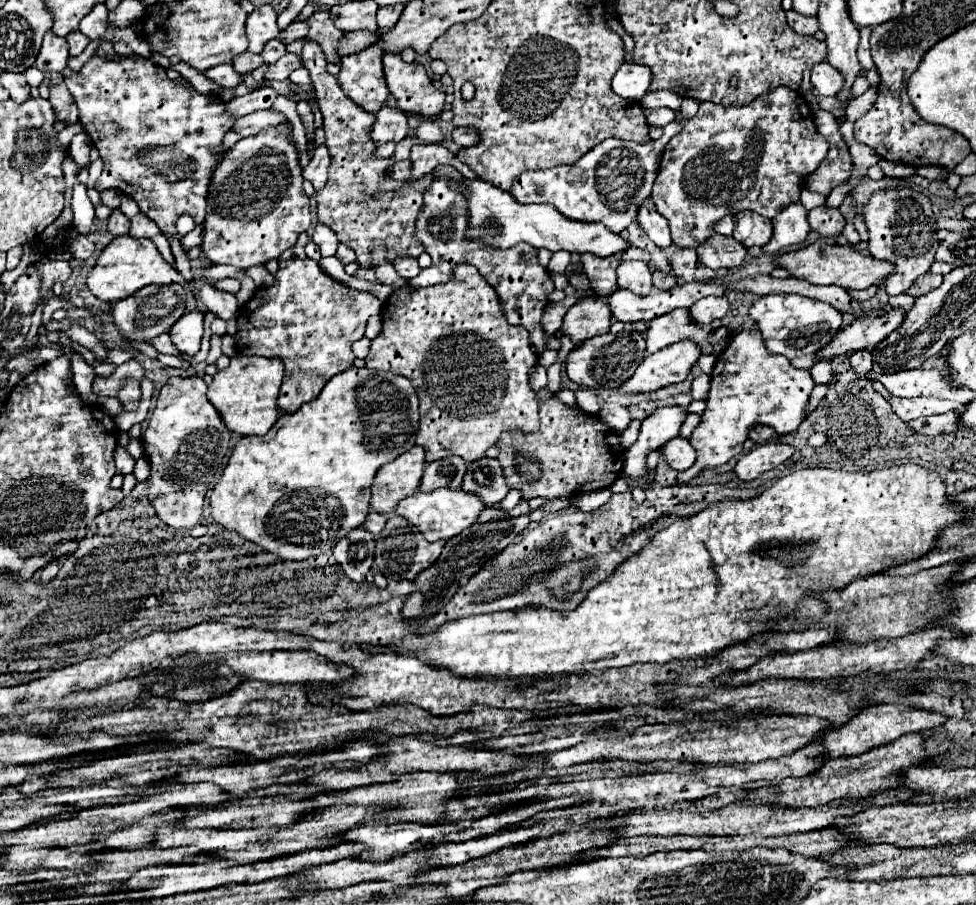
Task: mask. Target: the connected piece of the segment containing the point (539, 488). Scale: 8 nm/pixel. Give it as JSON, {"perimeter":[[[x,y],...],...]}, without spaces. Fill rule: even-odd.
{"perimeter":[[[555,396],[539,404],[539,416],[541,428],[537,432],[503,434],[497,442],[497,446],[501,448],[497,460],[503,466],[509,488],[521,490],[525,500],[531,500],[535,496],[551,500],[559,496],[571,498],[579,492],[607,488],[617,480],[623,470],[625,448],[619,442],[619,434],[611,432],[607,424],[603,424],[597,416],[569,408]],[[567,410],[571,410],[571,414]],[[517,456],[535,458],[539,464],[539,478],[529,480],[527,476],[523,476],[517,466]]]}

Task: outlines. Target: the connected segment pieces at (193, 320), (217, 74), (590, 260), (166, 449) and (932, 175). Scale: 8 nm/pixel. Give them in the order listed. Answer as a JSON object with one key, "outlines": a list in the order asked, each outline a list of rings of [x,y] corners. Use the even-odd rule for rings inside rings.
{"outlines":[[[[187,312],[185,318],[177,320],[169,330],[171,342],[183,354],[197,354],[203,336],[203,312]]],[[[221,64],[221,66],[213,66],[205,72],[207,78],[211,78],[213,82],[219,82],[221,88],[235,88],[241,82],[241,74],[235,72],[235,68],[231,64]]],[[[581,254],[581,264],[591,282],[591,288],[601,298],[607,298],[617,290],[617,266],[621,264],[617,256],[593,258],[593,254]]],[[[199,376],[169,378],[157,396],[157,406],[141,442],[151,462],[149,500],[157,516],[175,530],[193,528],[199,524],[205,492],[221,476],[231,450],[231,432],[207,400],[205,380]]],[[[921,166],[921,168],[917,170],[917,174],[929,178],[929,180],[935,180],[935,178],[939,178],[941,174],[949,174],[949,172],[951,172],[951,170],[949,170],[949,168],[943,168],[943,166]]]]}

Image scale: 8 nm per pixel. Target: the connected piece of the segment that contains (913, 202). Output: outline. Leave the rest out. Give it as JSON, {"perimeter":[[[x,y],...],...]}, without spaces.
{"perimeter":[[[883,188],[869,196],[869,202],[861,208],[861,214],[869,230],[869,252],[875,258],[889,260],[897,266],[897,272],[885,280],[887,294],[903,294],[917,280],[917,276],[929,270],[935,260],[939,240],[931,200],[915,188]]]}

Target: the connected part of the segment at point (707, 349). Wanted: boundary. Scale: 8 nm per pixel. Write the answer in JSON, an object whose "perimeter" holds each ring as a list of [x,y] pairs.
{"perimeter":[[[677,308],[669,314],[663,314],[661,318],[655,318],[649,322],[647,330],[647,352],[657,352],[669,344],[681,342],[681,340],[693,340],[697,346],[701,346],[703,354],[711,354],[713,348],[707,342],[707,334],[711,332],[711,326],[697,326],[693,322],[689,310]]]}

